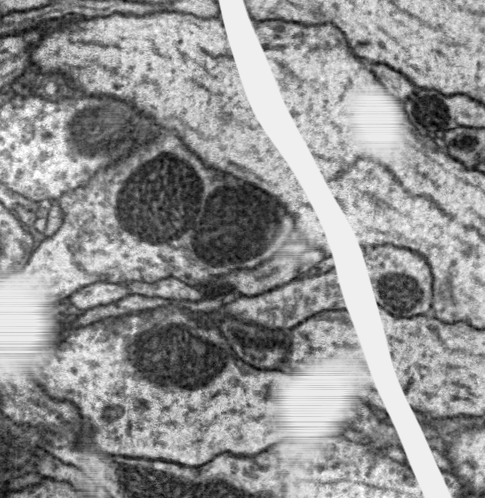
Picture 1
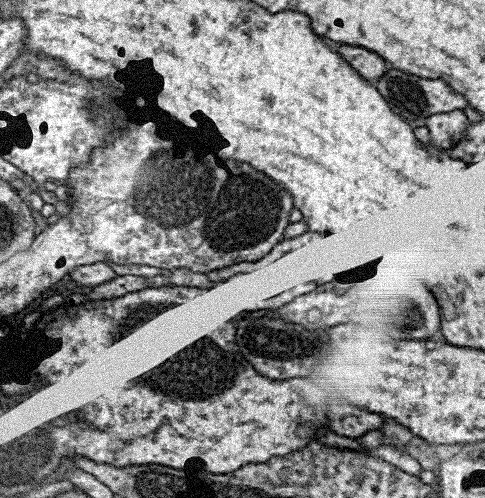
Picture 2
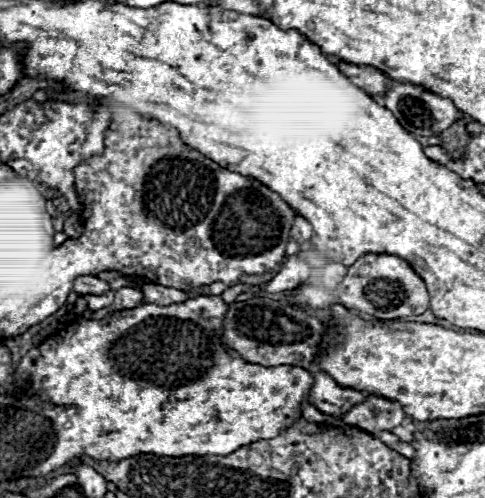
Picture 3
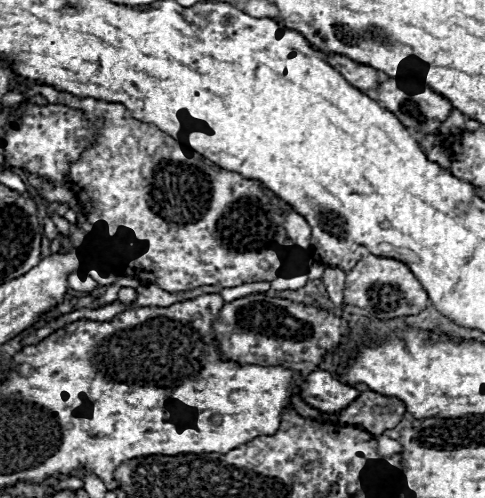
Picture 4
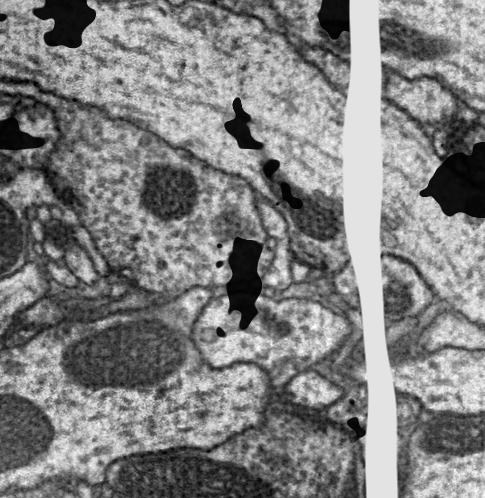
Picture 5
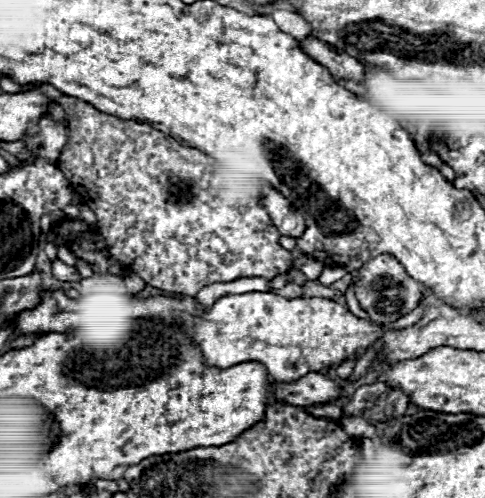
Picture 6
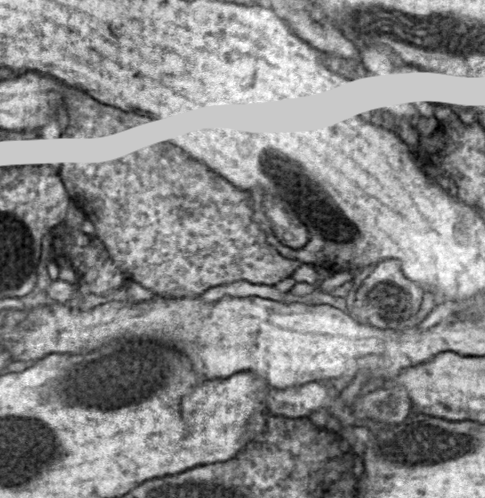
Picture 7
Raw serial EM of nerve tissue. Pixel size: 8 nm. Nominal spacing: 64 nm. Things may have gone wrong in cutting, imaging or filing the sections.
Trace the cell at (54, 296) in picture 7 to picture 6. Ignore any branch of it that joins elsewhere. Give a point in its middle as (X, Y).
(64, 273)

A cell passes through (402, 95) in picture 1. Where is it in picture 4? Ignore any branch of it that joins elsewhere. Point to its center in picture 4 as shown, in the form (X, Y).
(363, 77)

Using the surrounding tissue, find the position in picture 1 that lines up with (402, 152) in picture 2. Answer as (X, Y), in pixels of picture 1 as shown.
(425, 164)

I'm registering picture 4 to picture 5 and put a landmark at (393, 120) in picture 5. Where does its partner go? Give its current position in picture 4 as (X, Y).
(377, 119)

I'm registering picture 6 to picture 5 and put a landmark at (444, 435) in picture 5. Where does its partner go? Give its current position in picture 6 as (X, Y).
(427, 434)

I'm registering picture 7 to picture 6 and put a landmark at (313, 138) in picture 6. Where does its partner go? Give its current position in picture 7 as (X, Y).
(315, 155)

